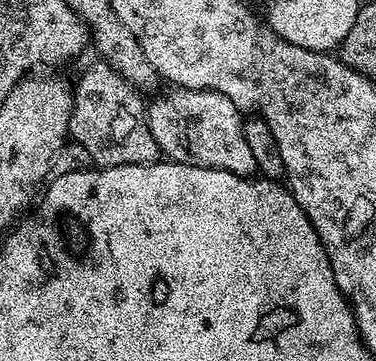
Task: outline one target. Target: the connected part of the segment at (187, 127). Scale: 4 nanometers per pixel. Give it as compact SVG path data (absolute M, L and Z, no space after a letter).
M179 86L169 87L169 92L164 92L157 98L153 104L149 103L146 108L148 117L148 125L150 126L150 134L154 134L154 142L158 142L161 153L173 164L189 164L190 166L202 166L203 168L213 168L214 170L226 170L233 172L239 176L251 177L257 171L254 162L254 150L250 150L250 142L246 142L246 134L242 123L242 113L239 108L234 106L234 102L230 102L230 98L226 98L226 94L218 94L210 88L182 88Z

